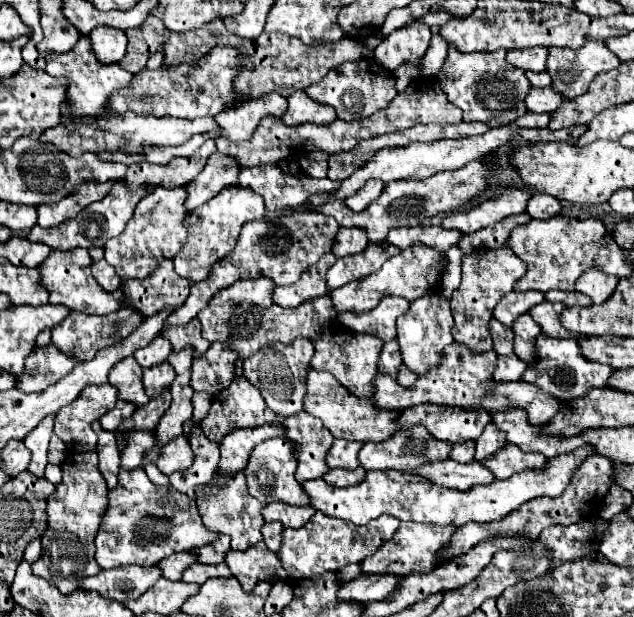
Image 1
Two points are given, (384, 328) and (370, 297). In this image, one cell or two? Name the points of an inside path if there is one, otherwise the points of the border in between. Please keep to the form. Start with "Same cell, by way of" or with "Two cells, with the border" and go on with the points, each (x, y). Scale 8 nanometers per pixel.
Two cells, with the border (336, 315), (342, 315), (345, 312), (370, 312), (387, 296), (401, 297), (409, 300), (410, 303)

